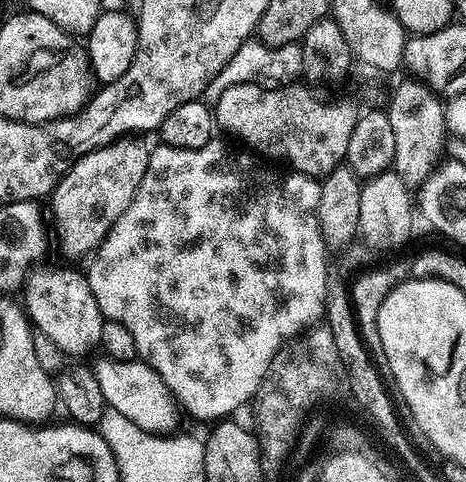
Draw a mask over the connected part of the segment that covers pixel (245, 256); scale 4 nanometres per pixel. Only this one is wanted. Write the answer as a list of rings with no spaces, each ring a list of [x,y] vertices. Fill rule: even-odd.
[[[219,140],[207,142],[200,150],[183,150],[163,144],[151,147],[146,164],[146,176],[130,200],[130,208],[118,216],[110,232],[100,241],[91,255],[86,275],[90,290],[98,302],[105,319],[126,327],[134,336],[134,344],[139,361],[144,362],[158,376],[162,376],[177,403],[196,418],[224,420],[257,397],[257,391],[264,382],[274,356],[284,346],[299,335],[303,335],[313,324],[321,321],[326,300],[326,270],[330,254],[322,240],[318,224],[318,196],[320,182],[305,174],[284,172],[275,174],[248,158],[239,158],[232,150],[227,150]]]

